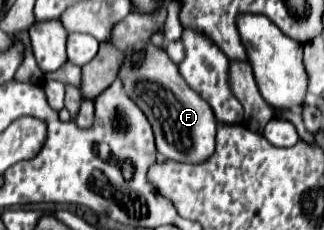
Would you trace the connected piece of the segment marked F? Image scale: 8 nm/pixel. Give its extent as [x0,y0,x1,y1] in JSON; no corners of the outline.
[118,43,216,163]

